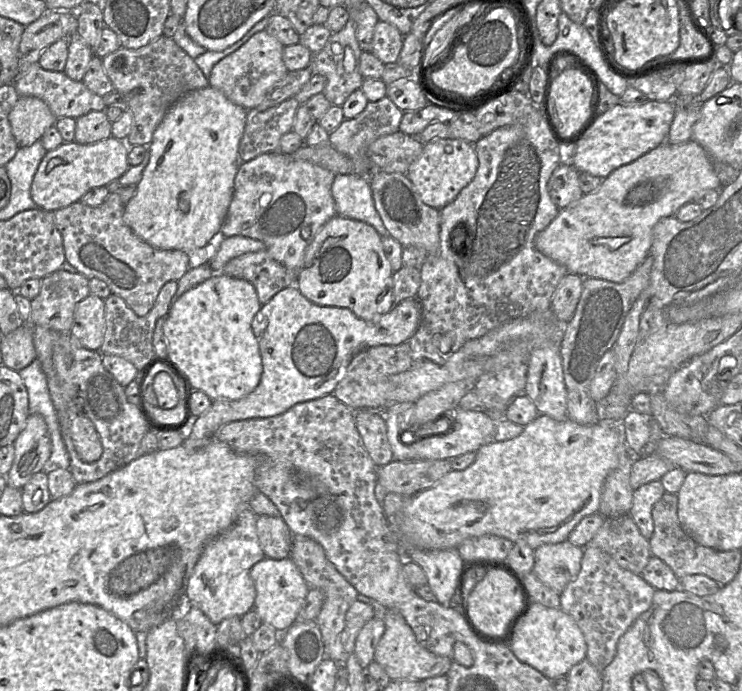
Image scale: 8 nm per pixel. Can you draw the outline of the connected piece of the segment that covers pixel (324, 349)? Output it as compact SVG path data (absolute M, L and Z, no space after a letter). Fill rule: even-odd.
M295 285L276 293L260 308L267 318L267 327L259 337L258 347L262 360L262 375L257 387L239 400L215 400L202 415L196 417L189 436L181 444L188 451L197 451L214 439L214 433L223 425L246 419L267 418L286 412L295 404L334 394L338 383L346 375L352 358L361 350L377 345L398 345L416 332L421 320L421 305L416 297L396 303L378 320L365 321L351 310L335 306L319 306L304 297Z

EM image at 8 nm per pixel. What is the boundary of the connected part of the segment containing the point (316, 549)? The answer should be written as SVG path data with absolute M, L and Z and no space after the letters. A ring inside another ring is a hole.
M293 535L289 557L297 565L309 587L318 588L324 593L325 601L315 621L322 634L325 646L325 657L331 658L338 664L344 664L351 654L347 654L342 647L341 633L345 627L346 613L351 604L357 600L359 595L358 591L337 570L334 564L328 560L323 547L307 536Z

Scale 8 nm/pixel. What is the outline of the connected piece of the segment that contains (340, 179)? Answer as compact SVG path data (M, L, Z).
M355 174L336 175L332 196L337 215L365 222L374 227L381 237L389 236L376 210L368 178Z

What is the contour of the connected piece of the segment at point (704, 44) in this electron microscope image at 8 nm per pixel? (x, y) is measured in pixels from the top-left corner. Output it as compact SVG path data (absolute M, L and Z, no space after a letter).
M679 9L679 46L668 55L676 60L690 56L708 56L711 52L709 41L693 26L686 11Z

